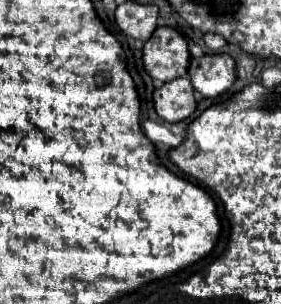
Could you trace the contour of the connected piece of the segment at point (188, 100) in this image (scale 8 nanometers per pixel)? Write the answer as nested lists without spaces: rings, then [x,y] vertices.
[[[178,78],[166,82],[160,90],[154,92],[154,108],[158,116],[166,122],[182,122],[196,110],[194,88],[188,78]]]

